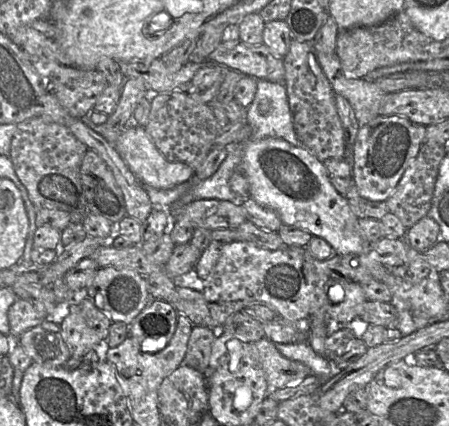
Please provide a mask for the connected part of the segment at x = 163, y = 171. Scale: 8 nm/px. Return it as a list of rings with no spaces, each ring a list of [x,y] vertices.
[[[134,122],[122,131],[115,143],[115,148],[143,185],[171,189],[189,181],[194,176],[195,171],[186,163],[168,161],[147,135],[144,127]]]

